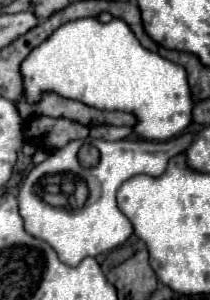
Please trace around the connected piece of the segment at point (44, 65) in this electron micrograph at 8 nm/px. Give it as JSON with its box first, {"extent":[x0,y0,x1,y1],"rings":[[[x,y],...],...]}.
{"extent":[21,18,193,140],"rings":[[[81,18],[59,26],[23,60],[21,74],[29,102],[37,102],[43,92],[57,92],[99,110],[133,112],[143,120],[143,132],[137,134],[147,140],[169,140],[191,124],[193,100],[185,68],[145,50],[119,18],[107,24]]]}

